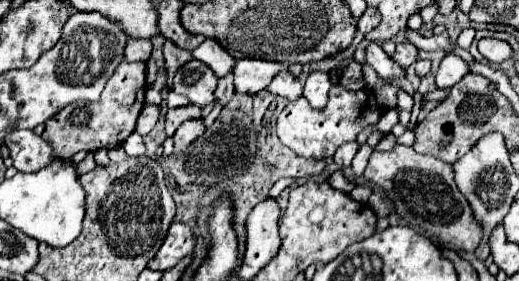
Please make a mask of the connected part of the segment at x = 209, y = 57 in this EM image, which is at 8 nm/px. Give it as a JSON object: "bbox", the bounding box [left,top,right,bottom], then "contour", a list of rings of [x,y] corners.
{"bbox":[192,38,236,78],"contour":[[[206,38],[194,52],[192,56],[200,62],[204,62],[206,66],[210,66],[214,70],[214,74],[218,78],[228,76],[236,64],[236,60],[214,40],[214,38]]]}

